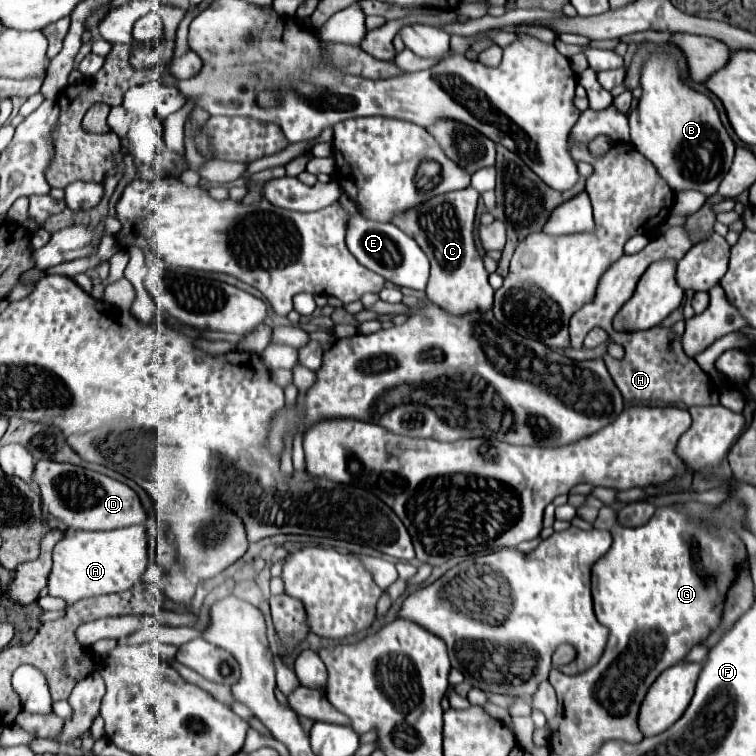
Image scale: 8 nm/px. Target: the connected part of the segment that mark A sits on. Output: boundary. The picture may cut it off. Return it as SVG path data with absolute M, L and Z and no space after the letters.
M133 525L113 531L77 531L63 537L55 549L53 549L53 569L49 573L49 595L63 597L67 605L75 603L83 597L95 597L95 595L109 595L109 593L121 593L131 589L135 583L141 583L141 575L149 567L149 553L147 553L147 527L145 525Z

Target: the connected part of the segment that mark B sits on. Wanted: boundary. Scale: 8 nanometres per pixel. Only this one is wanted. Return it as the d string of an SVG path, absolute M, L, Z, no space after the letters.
M653 51L645 57L641 89L643 95L637 109L629 113L631 143L635 149L657 167L673 191L697 189L713 195L727 175L735 153L735 143L725 131L715 103L683 83L677 57L667 51Z

